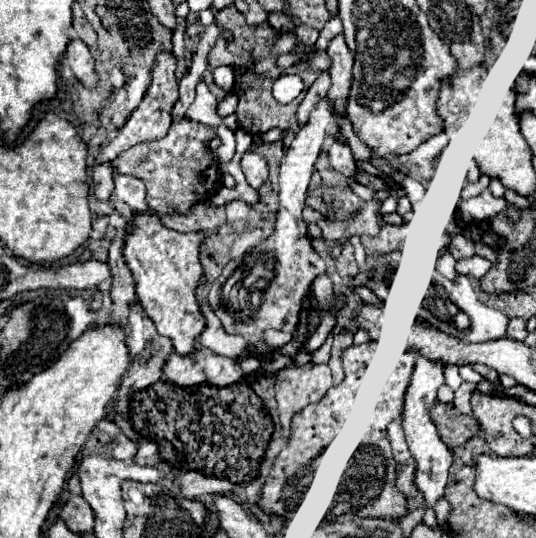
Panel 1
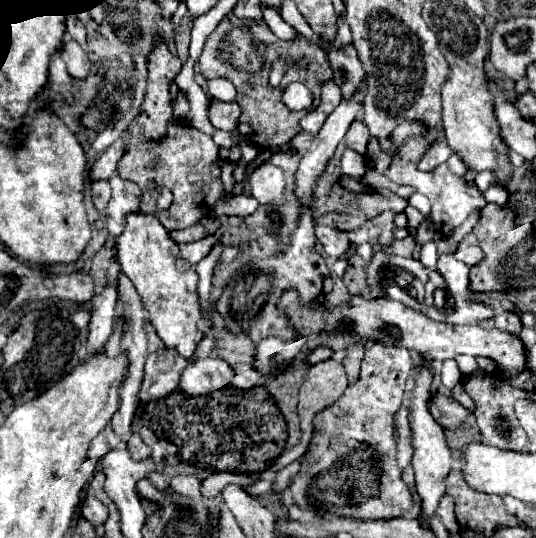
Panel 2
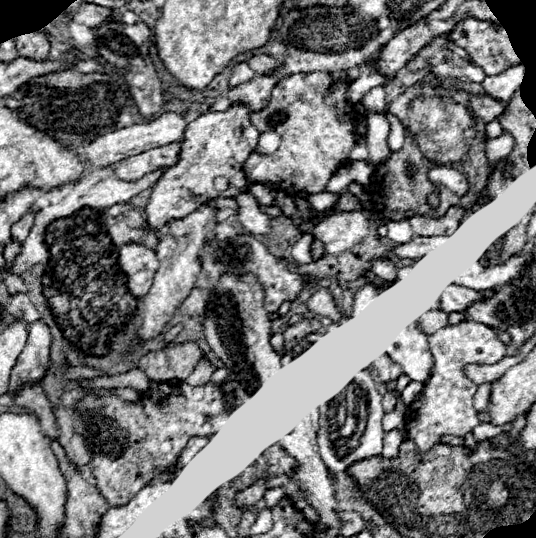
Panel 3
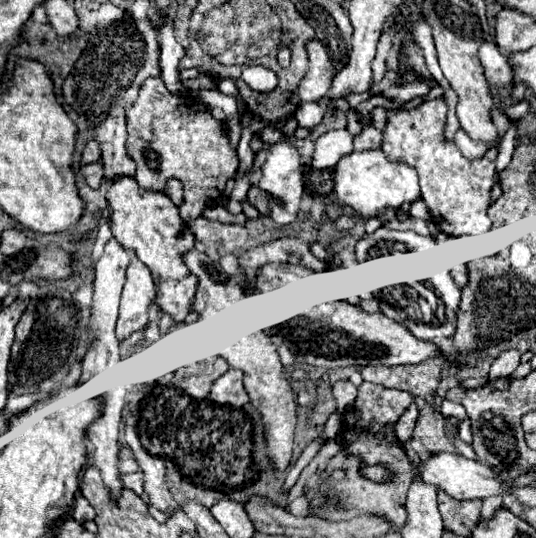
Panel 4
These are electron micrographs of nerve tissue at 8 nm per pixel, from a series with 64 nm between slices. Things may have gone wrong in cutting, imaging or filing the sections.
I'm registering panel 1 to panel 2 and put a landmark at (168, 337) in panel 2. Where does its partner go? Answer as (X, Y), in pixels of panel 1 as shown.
(161, 325)

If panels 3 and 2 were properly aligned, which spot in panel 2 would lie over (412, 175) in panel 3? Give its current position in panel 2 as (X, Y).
(264, 100)

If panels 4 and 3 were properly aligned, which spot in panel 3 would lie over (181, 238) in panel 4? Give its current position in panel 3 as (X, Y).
(225, 178)

